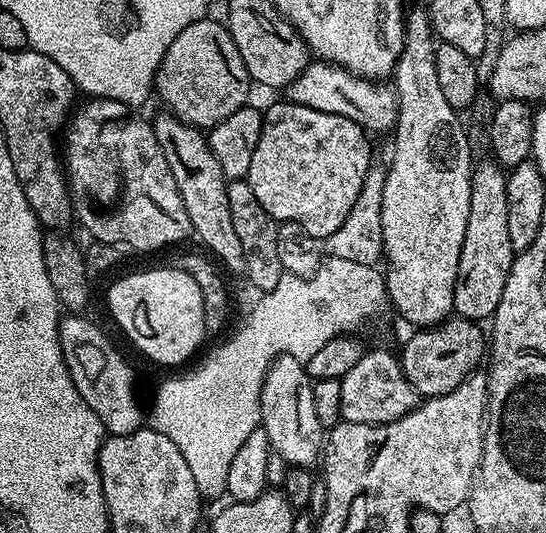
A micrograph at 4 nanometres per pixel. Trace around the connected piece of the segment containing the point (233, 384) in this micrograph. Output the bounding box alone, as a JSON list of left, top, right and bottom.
[154,329,267,499]

